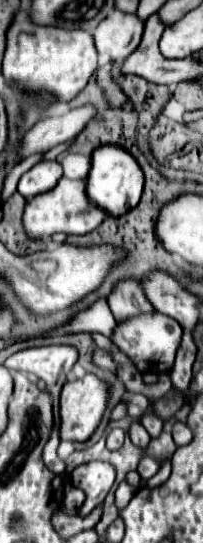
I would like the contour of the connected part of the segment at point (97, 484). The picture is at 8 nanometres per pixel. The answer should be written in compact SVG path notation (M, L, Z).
M89 461L72 471L72 483L85 493L85 501L79 507L79 515L85 517L97 507L115 483L115 467L107 461Z

